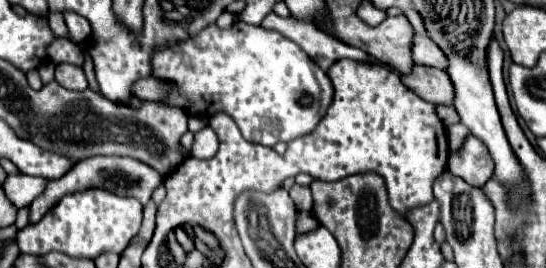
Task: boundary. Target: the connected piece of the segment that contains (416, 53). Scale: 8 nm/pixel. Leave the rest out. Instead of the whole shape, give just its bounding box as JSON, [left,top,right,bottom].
[411,34,447,70]

